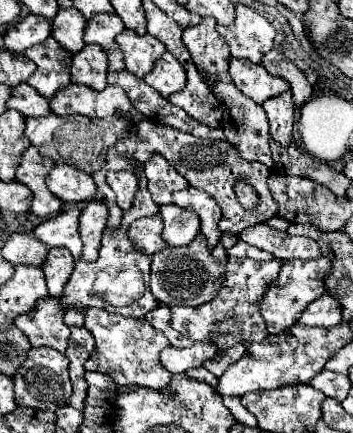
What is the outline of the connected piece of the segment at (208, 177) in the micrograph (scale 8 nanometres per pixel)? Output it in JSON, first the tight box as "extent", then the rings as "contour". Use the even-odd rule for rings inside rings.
{"extent":[105,119,277,235],"contour":[[[145,119],[141,123],[135,125],[135,129],[131,131],[129,139],[121,141],[117,147],[115,147],[115,153],[111,153],[111,161],[107,161],[105,169],[109,170],[121,170],[127,169],[133,171],[129,163],[129,157],[133,155],[135,159],[145,163],[149,155],[153,153],[161,153],[187,181],[189,185],[209,193],[217,205],[221,207],[223,211],[223,217],[219,221],[219,229],[223,233],[231,233],[231,235],[239,235],[245,227],[249,225],[257,225],[257,223],[265,223],[267,219],[275,217],[277,215],[277,209],[275,209],[275,201],[267,189],[267,177],[269,177],[269,169],[263,165],[263,163],[247,163],[239,157],[239,153],[235,153],[235,149],[231,149],[231,143],[227,141],[209,141],[209,139],[199,139],[199,137],[193,137],[191,133],[183,133],[179,129],[171,129],[167,125],[159,125],[159,121],[151,121],[151,119]],[[237,179],[245,179],[259,195],[259,203],[255,209],[245,209],[241,207],[241,203],[237,201],[237,195],[235,195],[235,181]]]}

